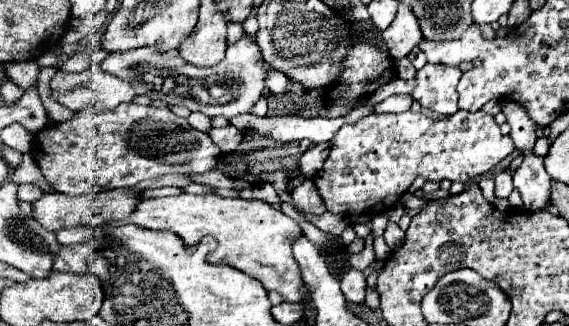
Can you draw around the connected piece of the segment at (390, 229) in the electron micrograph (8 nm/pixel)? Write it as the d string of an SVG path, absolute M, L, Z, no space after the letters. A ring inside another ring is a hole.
M389 221L389 225L387 225L387 229L385 229L385 235L383 235L383 237L385 237L387 245L395 251L395 249L399 249L399 247L403 245L403 241L405 241L405 231L401 231L397 223Z

